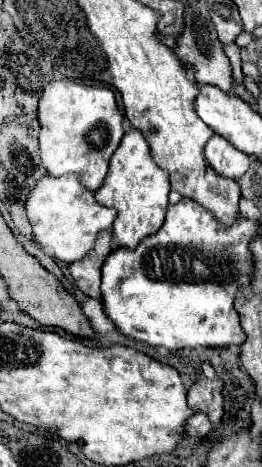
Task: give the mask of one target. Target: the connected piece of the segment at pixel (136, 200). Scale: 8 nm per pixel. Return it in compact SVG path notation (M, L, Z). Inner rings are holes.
M130 129L122 137L120 147L114 151L110 159L110 173L104 185L94 193L100 205L114 207L118 211L118 217L112 225L114 239L122 247L134 249L144 237L154 235L164 223L166 207L168 207L168 193L170 193L170 179L166 171L162 171L150 157L150 149L142 131Z

